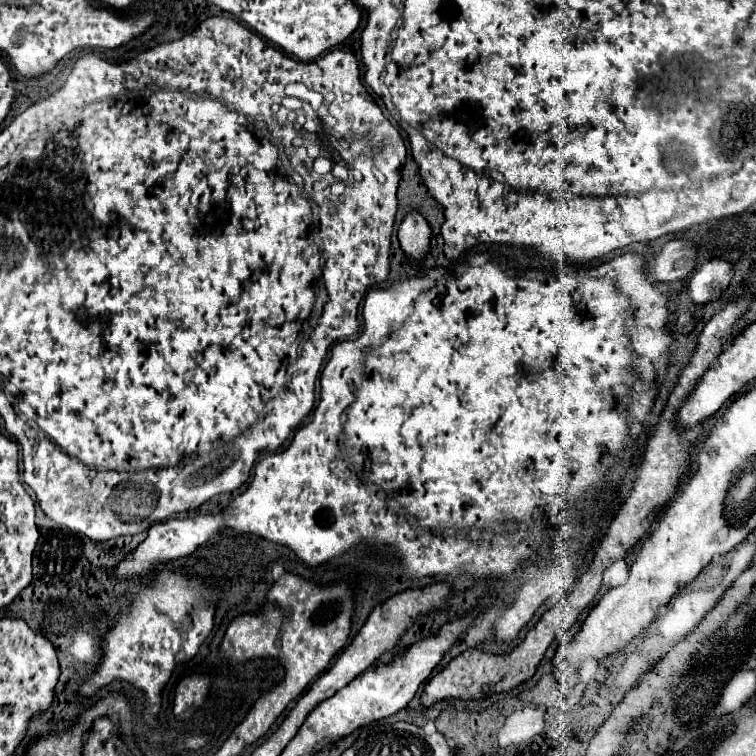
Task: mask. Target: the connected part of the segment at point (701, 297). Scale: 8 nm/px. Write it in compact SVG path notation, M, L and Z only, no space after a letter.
M714 258L702 264L690 278L690 296L696 304L718 300L720 294L730 286L734 266L724 258Z

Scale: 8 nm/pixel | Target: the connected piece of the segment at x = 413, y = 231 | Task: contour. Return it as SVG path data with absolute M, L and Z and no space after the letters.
M414 210L408 212L398 228L398 240L408 258L412 262L420 262L426 256L430 242L430 228L426 218Z

